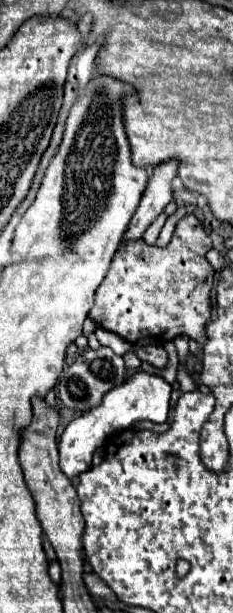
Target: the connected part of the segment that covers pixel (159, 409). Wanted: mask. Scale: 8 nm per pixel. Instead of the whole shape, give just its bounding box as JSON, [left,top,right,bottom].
[59,371,171,477]

